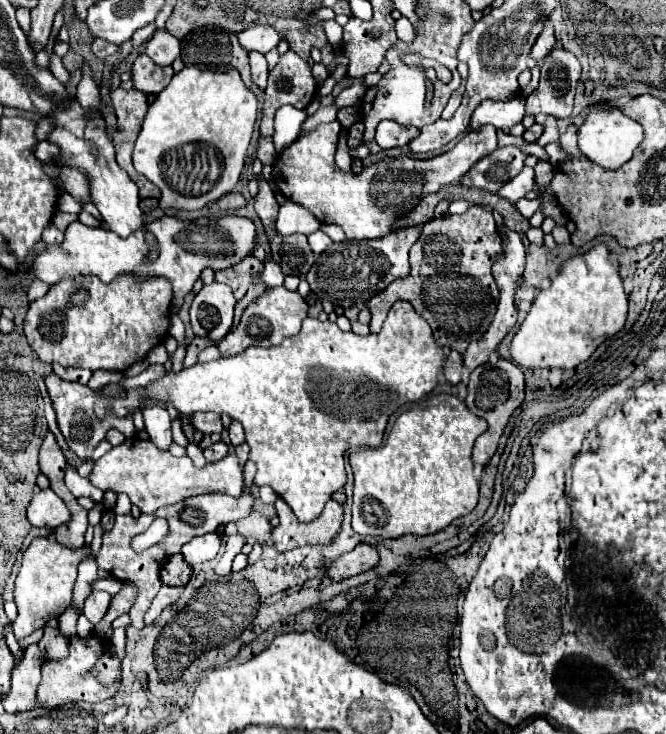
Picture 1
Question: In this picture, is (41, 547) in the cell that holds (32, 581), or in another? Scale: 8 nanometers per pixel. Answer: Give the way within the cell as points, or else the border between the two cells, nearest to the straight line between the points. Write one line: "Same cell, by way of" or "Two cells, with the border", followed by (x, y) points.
Same cell, by way of (35, 563)

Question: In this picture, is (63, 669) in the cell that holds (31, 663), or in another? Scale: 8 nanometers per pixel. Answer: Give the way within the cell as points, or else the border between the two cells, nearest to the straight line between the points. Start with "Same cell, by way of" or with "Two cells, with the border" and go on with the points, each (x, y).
Two cells, with the border (41, 705), (37, 701), (36, 692), (38, 689), (38, 684), (40, 684), (40, 682), (42, 681), (42, 664), (45, 661)

